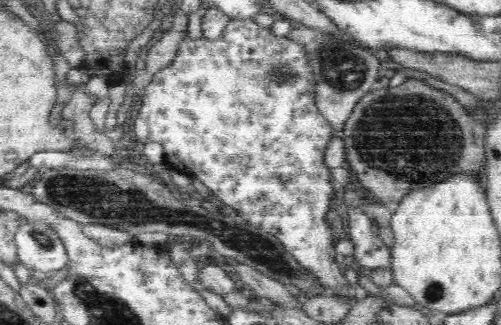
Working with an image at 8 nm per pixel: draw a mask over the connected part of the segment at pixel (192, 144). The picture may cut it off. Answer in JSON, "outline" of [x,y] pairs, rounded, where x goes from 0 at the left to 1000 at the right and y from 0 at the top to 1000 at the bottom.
{"outline":[[[503,55],[491,62],[463,58],[451,77],[451,89],[443,95],[443,108],[431,120],[415,120],[407,111],[385,120],[371,108],[355,132],[355,163],[339,191],[333,206],[309,225],[305,249],[277,286],[281,329],[271,366],[261,378],[261,394],[269,409],[267,422],[271,418],[287,443],[299,434],[321,440],[333,514],[341,523],[359,526],[359,532],[371,532],[379,548],[393,545],[399,551],[423,594],[425,622],[443,618],[455,643],[467,649],[469,668],[479,680],[495,683],[507,698],[543,717],[547,729],[555,732],[555,742],[563,745],[567,763],[587,788],[587,800],[595,806],[607,837],[635,862],[635,874],[645,889],[667,902],[667,911],[703,926],[703,938],[711,935],[711,920],[701,917],[701,874],[685,846],[689,818],[677,818],[667,797],[667,754],[673,729],[667,723],[659,686],[651,680],[651,658],[667,634],[661,615],[669,606],[669,588],[659,566],[659,517],[647,502],[645,471],[659,425],[665,422],[665,397],[629,320],[627,222],[621,222],[619,200],[613,197],[613,172],[607,169],[605,148],[571,111],[559,114],[543,105],[539,83],[515,80]]]}

